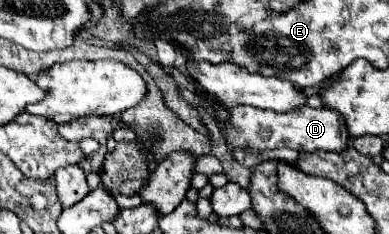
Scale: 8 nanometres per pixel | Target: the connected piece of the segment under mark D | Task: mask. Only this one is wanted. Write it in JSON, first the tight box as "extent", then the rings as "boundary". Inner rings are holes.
{"extent":[221,105,351,153],"boundary":[[[233,105],[227,109],[229,109],[229,121],[221,127],[221,131],[225,135],[225,141],[237,149],[265,151],[265,149],[289,147],[299,153],[311,153],[311,151],[341,153],[349,147],[351,141],[351,135],[345,123],[341,121],[341,113],[333,109],[311,109],[307,105],[303,105],[299,111],[293,113],[275,113],[249,105]]]}

